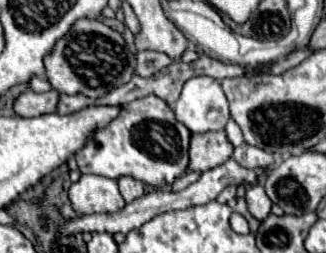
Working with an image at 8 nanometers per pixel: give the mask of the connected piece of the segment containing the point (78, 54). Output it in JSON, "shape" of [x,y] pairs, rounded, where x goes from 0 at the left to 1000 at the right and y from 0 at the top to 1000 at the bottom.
{"shape":[[[239,75],[135,225],[135,265],[147,320],[172,360],[202,375],[252,368],[294,391],[399,320],[417,273],[417,225],[387,186],[387,162],[362,123],[301,75]]]}

